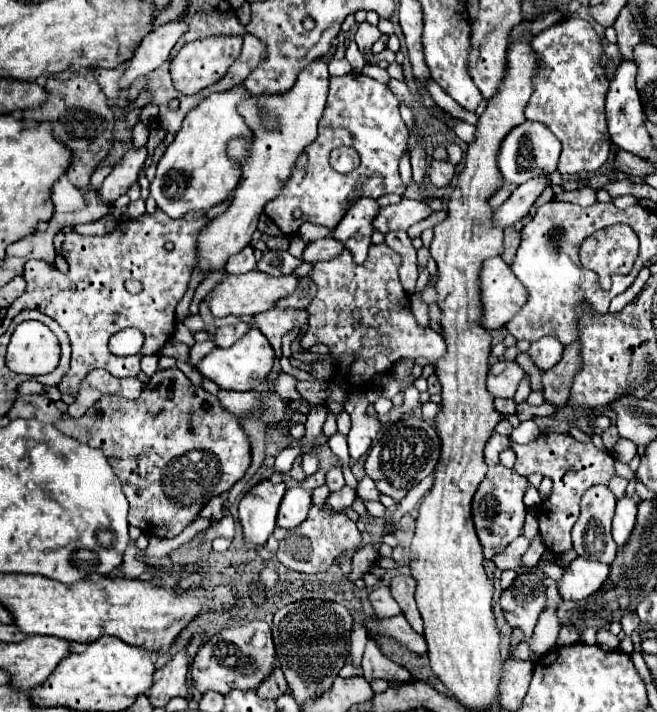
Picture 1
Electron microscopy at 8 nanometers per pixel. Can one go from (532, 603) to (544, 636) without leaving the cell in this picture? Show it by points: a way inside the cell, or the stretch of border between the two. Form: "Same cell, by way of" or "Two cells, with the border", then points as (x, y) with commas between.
Two cells, with the border (534, 660), (534, 655), (530, 652), (528, 646), (528, 640), (535, 630), (539, 615), (546, 607), (546, 589), (542, 580), (545, 576)

